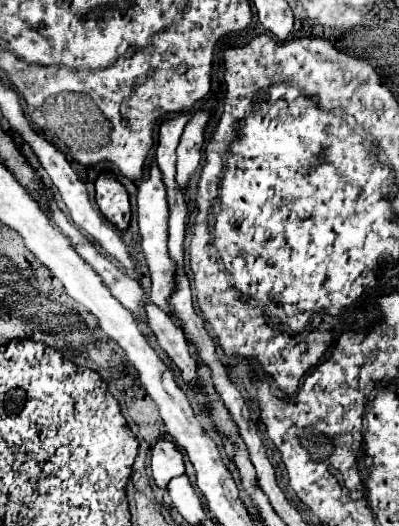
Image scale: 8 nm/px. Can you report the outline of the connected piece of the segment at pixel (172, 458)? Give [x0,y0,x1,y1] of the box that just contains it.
[151,439,185,489]

